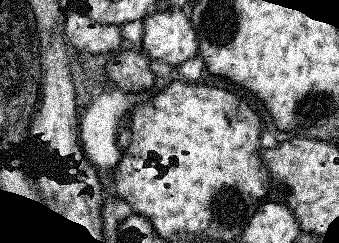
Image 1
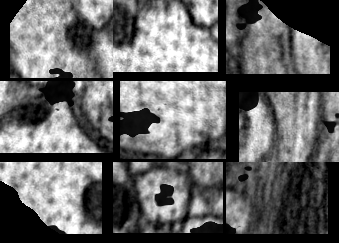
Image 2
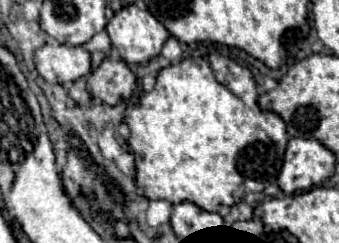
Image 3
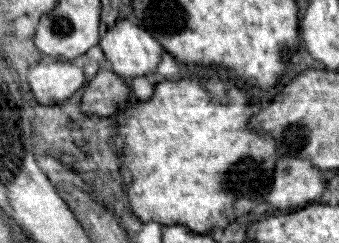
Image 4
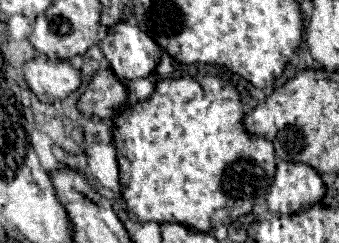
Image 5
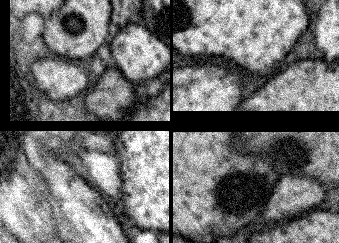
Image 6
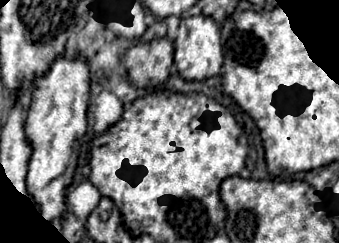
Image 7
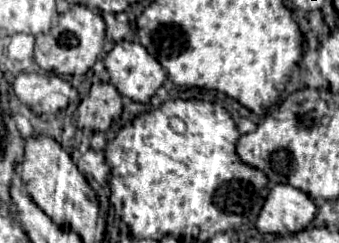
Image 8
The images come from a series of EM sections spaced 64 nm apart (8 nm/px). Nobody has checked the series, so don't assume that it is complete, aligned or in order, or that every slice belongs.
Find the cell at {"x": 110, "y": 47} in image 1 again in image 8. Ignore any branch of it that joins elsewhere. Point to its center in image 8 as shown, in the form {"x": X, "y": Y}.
{"x": 44, "y": 94}

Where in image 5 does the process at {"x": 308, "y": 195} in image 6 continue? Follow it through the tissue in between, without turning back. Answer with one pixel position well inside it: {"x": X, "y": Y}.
{"x": 296, "y": 186}

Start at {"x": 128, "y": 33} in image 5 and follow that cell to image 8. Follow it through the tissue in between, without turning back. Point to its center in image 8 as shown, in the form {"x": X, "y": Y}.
{"x": 137, "y": 76}

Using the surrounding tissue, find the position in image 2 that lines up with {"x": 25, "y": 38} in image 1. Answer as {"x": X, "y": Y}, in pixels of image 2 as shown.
{"x": 284, "y": 215}

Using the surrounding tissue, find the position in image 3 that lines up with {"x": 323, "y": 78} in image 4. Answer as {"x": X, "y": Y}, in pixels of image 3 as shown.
{"x": 328, "y": 63}

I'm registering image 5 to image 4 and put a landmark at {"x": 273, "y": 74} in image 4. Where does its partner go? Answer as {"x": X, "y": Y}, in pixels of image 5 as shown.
{"x": 271, "y": 72}

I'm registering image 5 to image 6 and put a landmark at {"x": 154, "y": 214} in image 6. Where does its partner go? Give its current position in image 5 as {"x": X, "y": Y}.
{"x": 153, "y": 207}

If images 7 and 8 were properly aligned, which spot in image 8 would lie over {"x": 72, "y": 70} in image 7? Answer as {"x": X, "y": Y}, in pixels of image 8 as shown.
{"x": 51, "y": 162}

